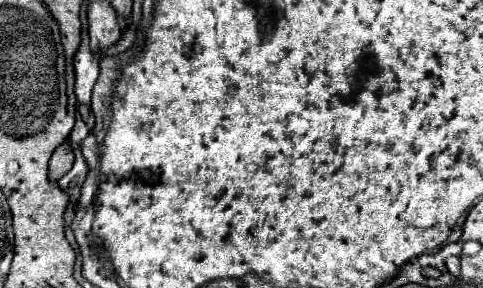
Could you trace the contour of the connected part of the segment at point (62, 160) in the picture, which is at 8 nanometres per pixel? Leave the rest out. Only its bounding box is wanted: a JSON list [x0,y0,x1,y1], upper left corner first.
[49,142,73,180]

